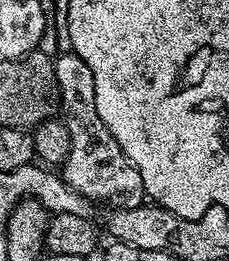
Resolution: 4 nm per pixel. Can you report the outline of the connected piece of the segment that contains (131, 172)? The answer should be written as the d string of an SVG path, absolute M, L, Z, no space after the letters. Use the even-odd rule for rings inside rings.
M66 51L61 58L58 56L53 66L59 87L59 109L71 135L71 151L63 166L65 182L86 202L121 205L117 207L122 210L138 209L147 197L143 179L131 159L127 159L123 147L119 147L115 135L107 131L107 123L99 119L95 103L95 79L91 67L87 67L87 63L83 63L83 59L79 59L72 51Z

